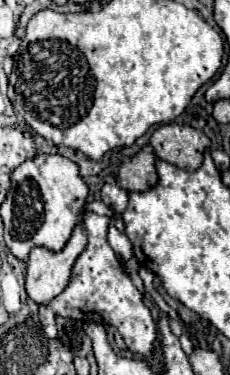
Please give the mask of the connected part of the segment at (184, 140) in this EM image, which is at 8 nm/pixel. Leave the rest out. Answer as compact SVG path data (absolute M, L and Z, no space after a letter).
M166 124L152 134L150 146L160 160L184 170L196 170L204 160L210 138L204 132L186 124Z

